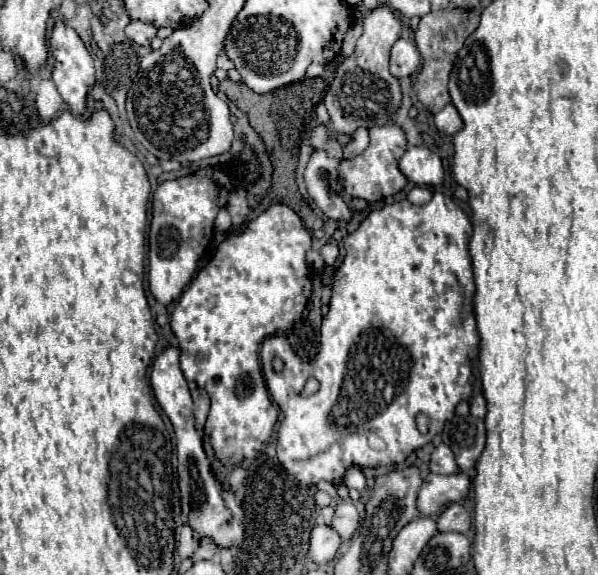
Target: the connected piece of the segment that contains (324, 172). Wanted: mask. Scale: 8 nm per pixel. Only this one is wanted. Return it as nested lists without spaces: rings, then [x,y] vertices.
[[[318,151],[310,157],[306,171],[304,171],[304,181],[308,187],[308,195],[312,201],[322,209],[324,215],[330,219],[350,219],[350,209],[342,197],[342,181],[338,175],[338,165],[340,159],[330,159],[324,151]]]

